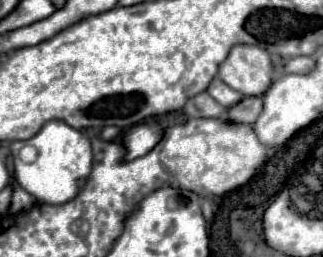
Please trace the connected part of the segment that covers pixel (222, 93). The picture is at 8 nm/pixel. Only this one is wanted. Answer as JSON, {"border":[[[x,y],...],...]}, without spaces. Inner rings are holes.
{"border":[[[214,77],[212,79],[212,83],[208,85],[208,89],[206,89],[220,105],[224,105],[226,109],[230,107],[230,105],[236,105],[240,99],[242,99],[242,95],[238,93],[238,91],[234,91],[234,89],[230,89],[222,79],[218,79],[218,77]]]}

